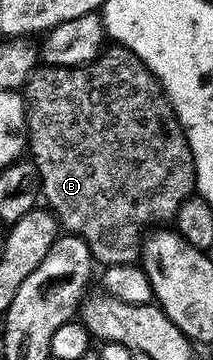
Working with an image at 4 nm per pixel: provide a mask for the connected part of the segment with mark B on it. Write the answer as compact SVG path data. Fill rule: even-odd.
M112 44L93 62L81 66L41 65L24 83L22 97L30 161L40 173L40 192L43 201L48 201L47 209L67 233L78 235L88 245L97 263L133 265L140 256L144 226L171 223L180 205L196 190L192 149L168 93L133 50Z

